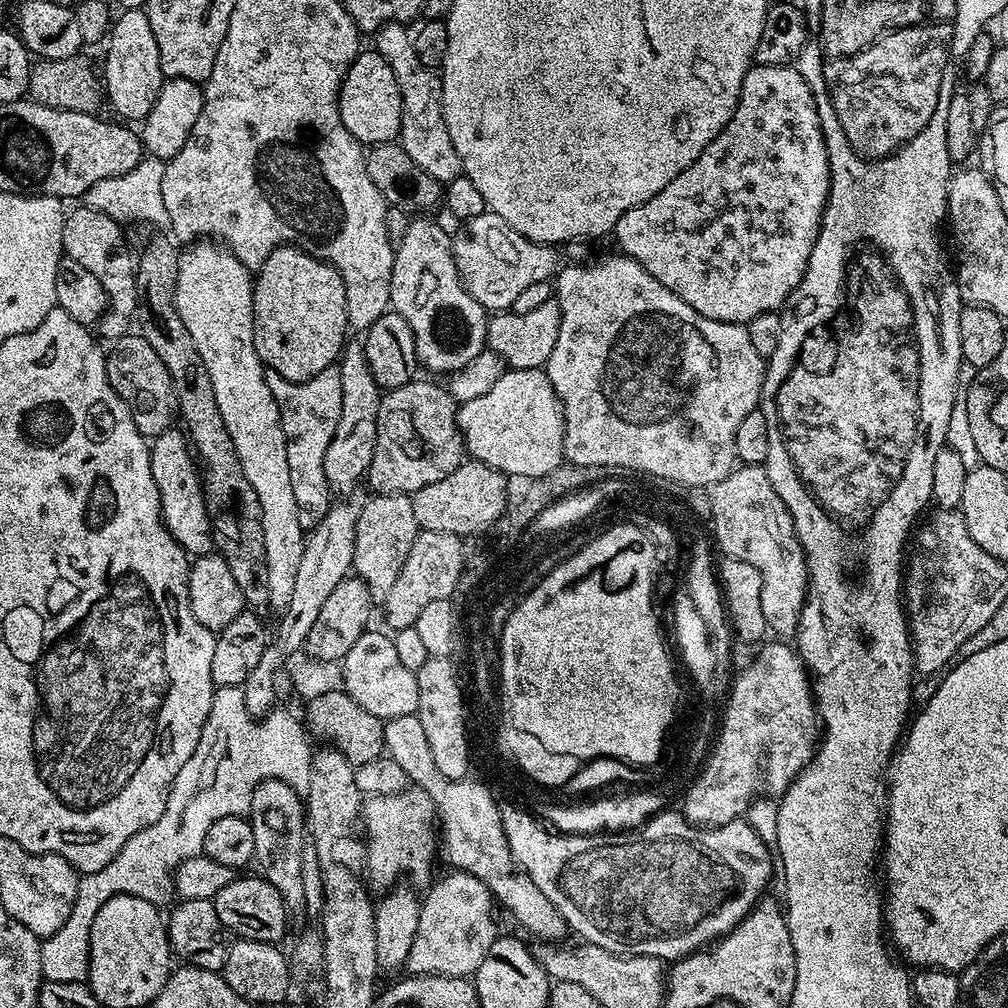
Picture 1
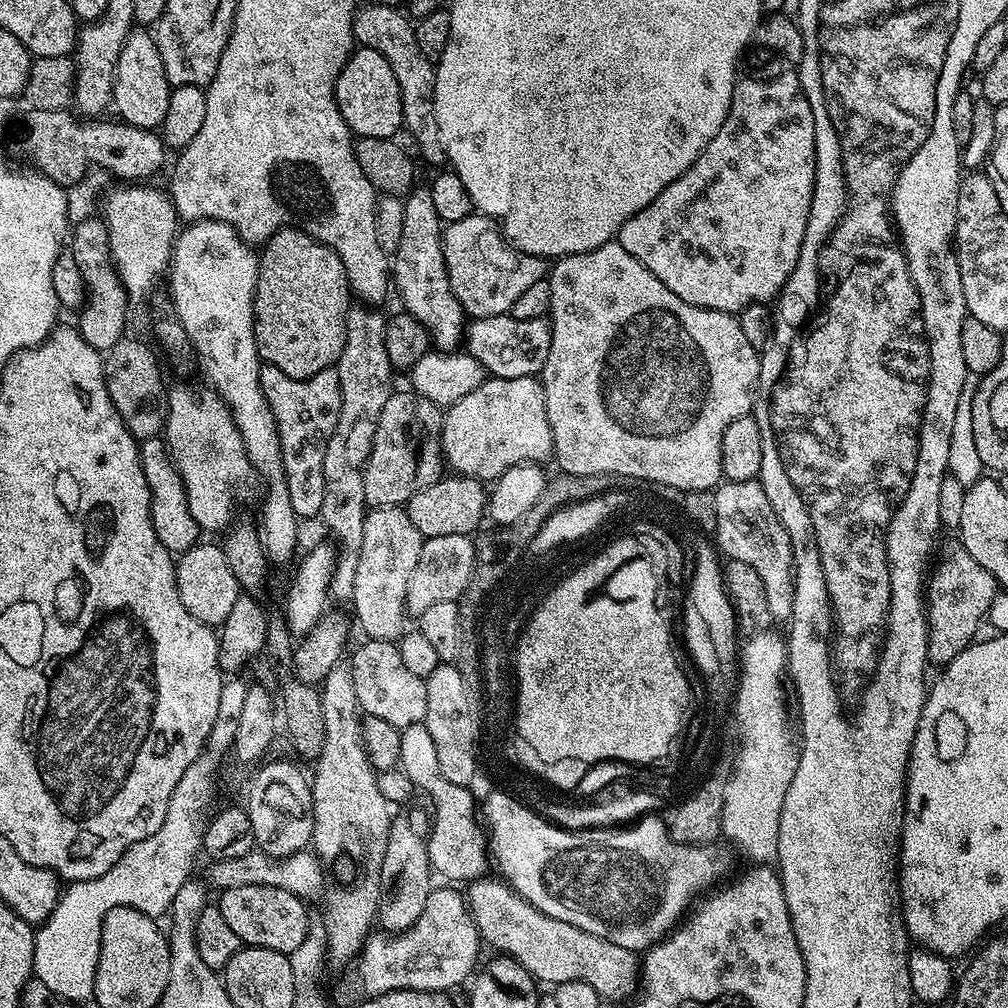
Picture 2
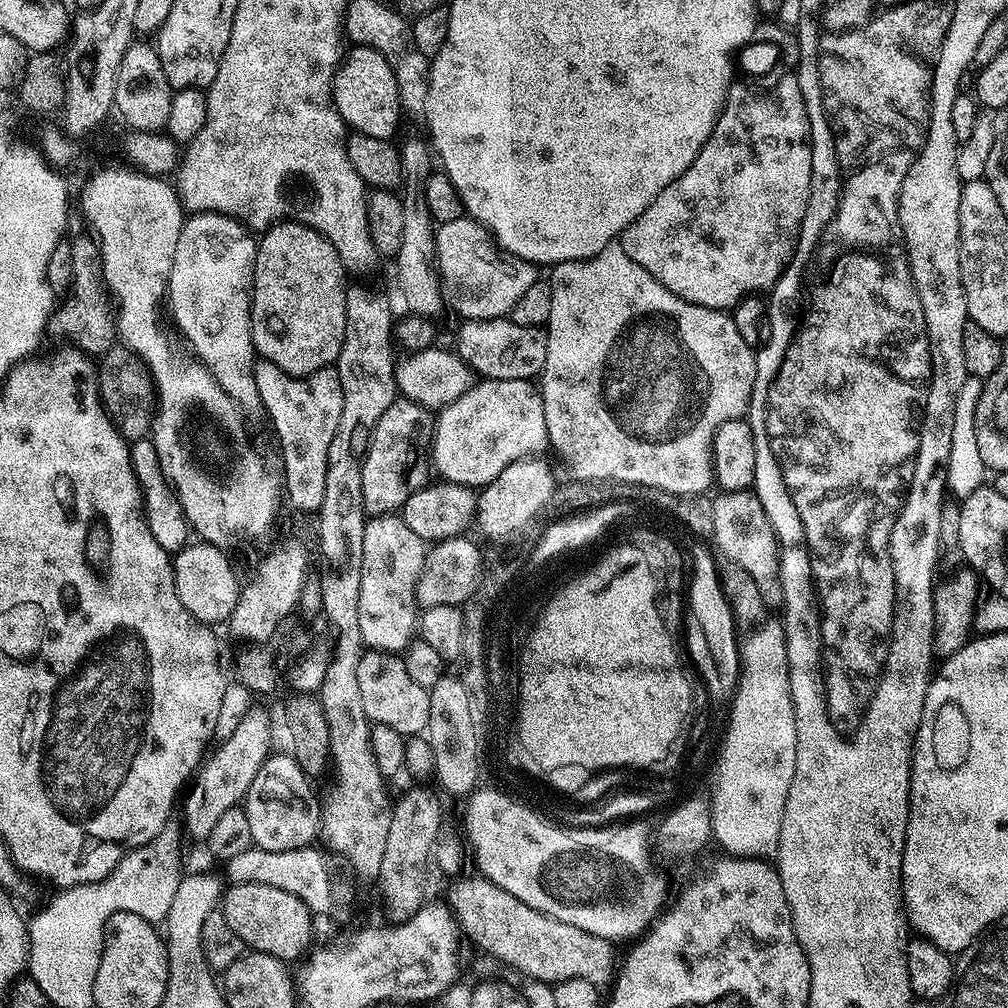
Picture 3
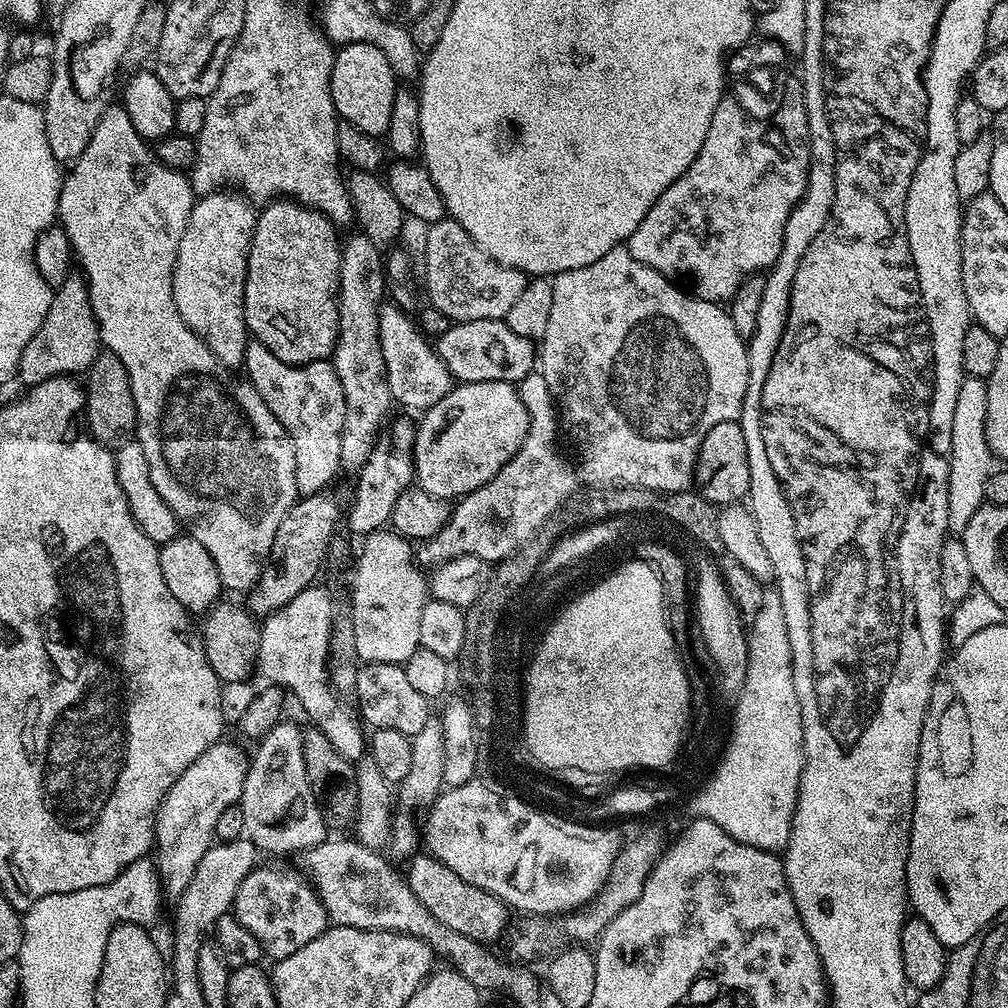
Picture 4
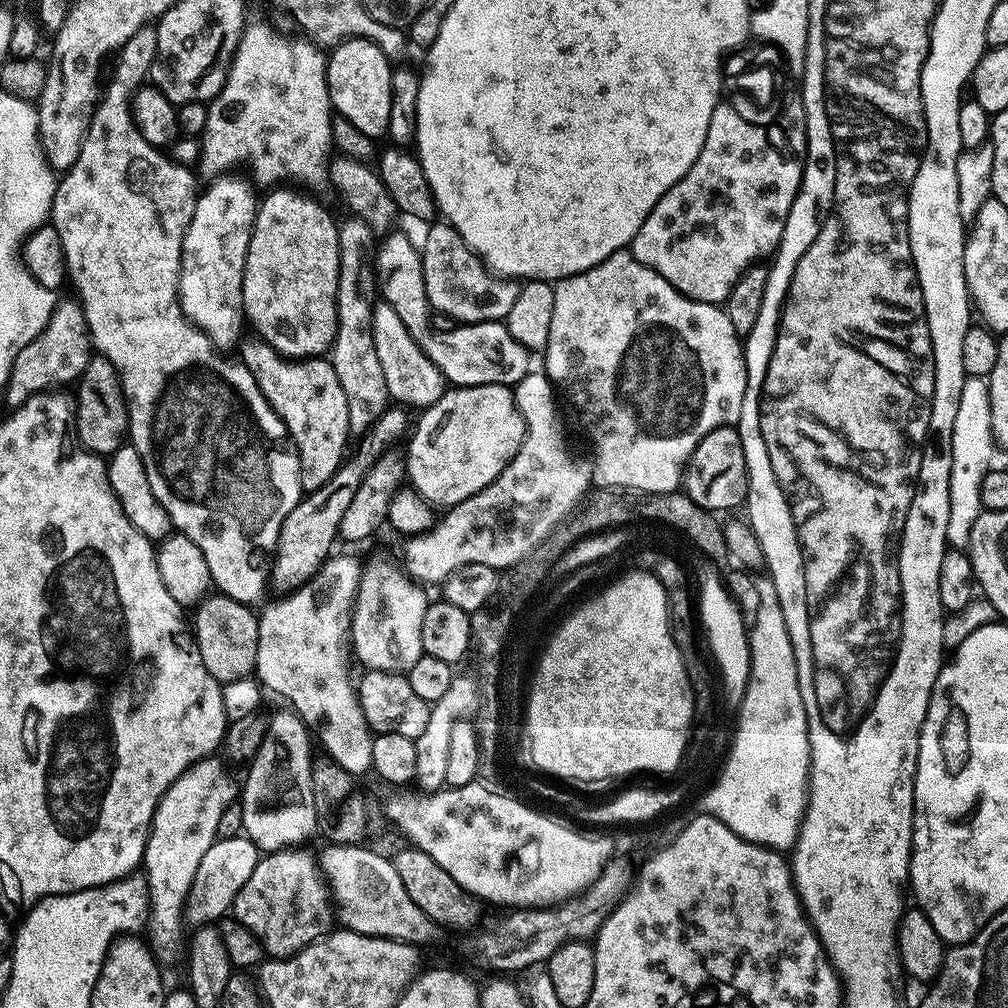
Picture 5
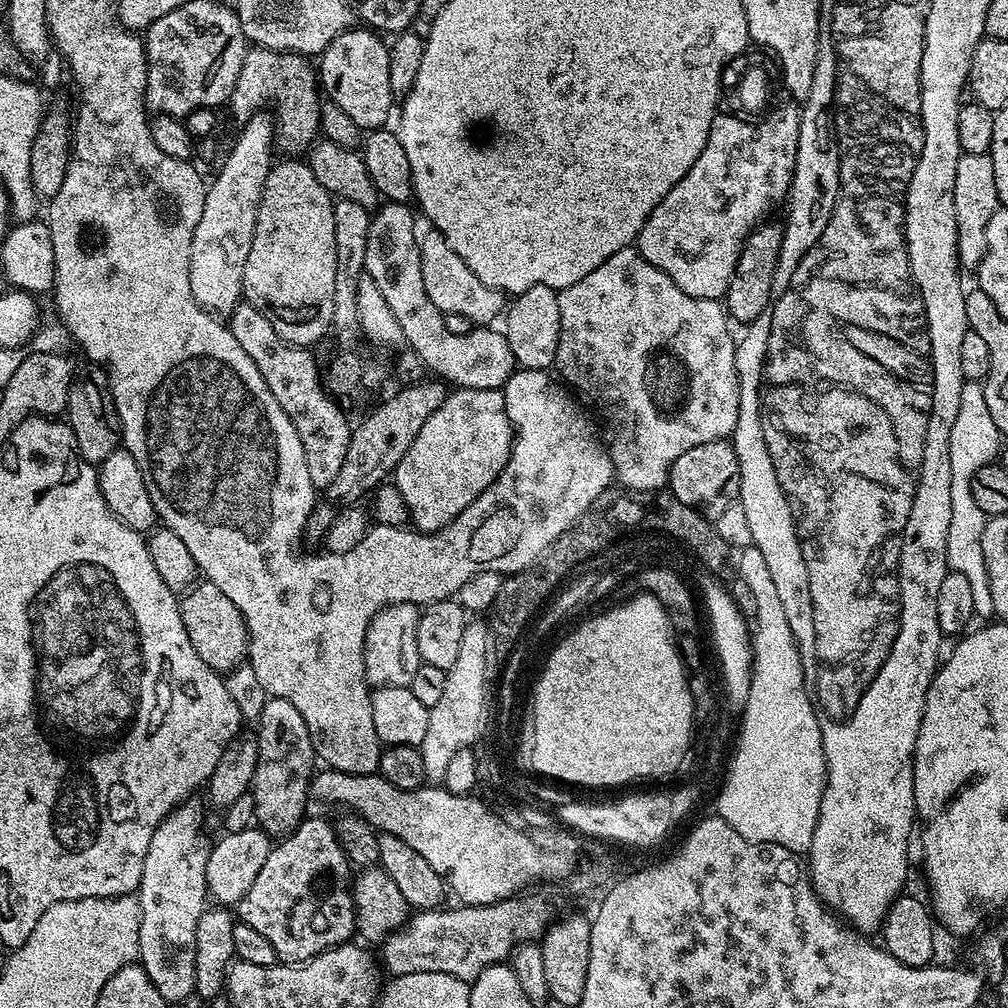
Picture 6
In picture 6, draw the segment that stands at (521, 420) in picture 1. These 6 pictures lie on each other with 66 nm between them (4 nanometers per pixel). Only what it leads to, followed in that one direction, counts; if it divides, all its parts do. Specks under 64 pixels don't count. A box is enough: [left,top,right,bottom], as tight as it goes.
[394,388,514,534]

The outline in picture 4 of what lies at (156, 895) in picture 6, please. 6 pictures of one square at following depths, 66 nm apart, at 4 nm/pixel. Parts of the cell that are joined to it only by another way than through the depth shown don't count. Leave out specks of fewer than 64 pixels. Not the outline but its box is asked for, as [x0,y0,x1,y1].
[154,738,249,898]

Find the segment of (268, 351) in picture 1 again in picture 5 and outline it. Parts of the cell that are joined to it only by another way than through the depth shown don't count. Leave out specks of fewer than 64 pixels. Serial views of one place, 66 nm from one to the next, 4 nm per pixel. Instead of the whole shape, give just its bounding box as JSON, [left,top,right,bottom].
[242,186,338,358]

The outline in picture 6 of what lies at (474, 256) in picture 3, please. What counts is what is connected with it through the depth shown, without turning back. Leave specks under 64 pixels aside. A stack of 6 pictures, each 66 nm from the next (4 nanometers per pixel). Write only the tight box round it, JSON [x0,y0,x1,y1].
[419,230,506,326]

